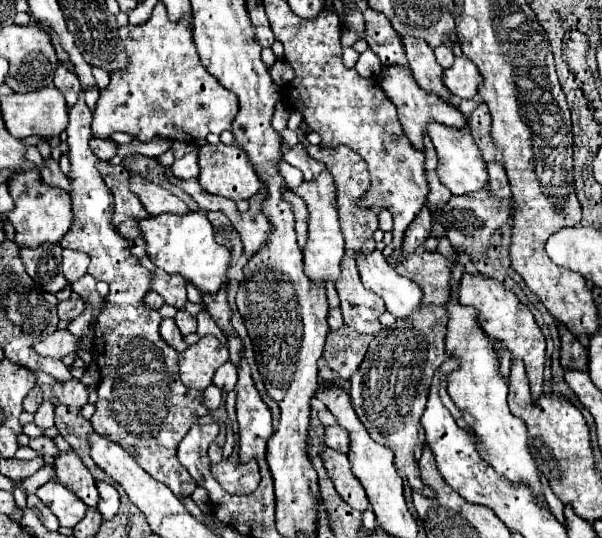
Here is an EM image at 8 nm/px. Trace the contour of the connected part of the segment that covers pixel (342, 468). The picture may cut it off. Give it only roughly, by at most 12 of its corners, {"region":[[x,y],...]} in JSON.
{"region":[[325,447],[321,459],[337,493],[357,511],[369,507],[347,455]]}

